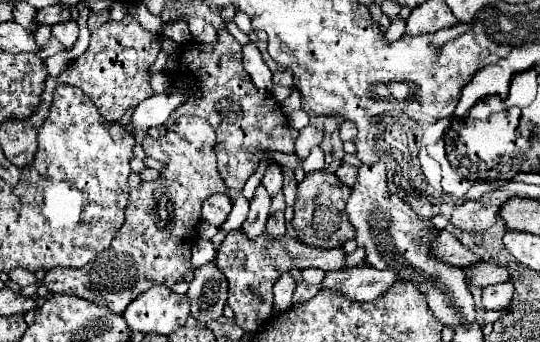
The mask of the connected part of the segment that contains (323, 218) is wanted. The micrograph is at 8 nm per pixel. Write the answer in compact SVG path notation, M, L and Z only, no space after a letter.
M315 170L305 174L305 178L297 184L297 202L295 216L291 226L297 232L297 238L307 246L317 248L337 248L347 240L353 240L353 226L349 226L349 218L345 218L345 202L349 198L349 190L333 172Z

